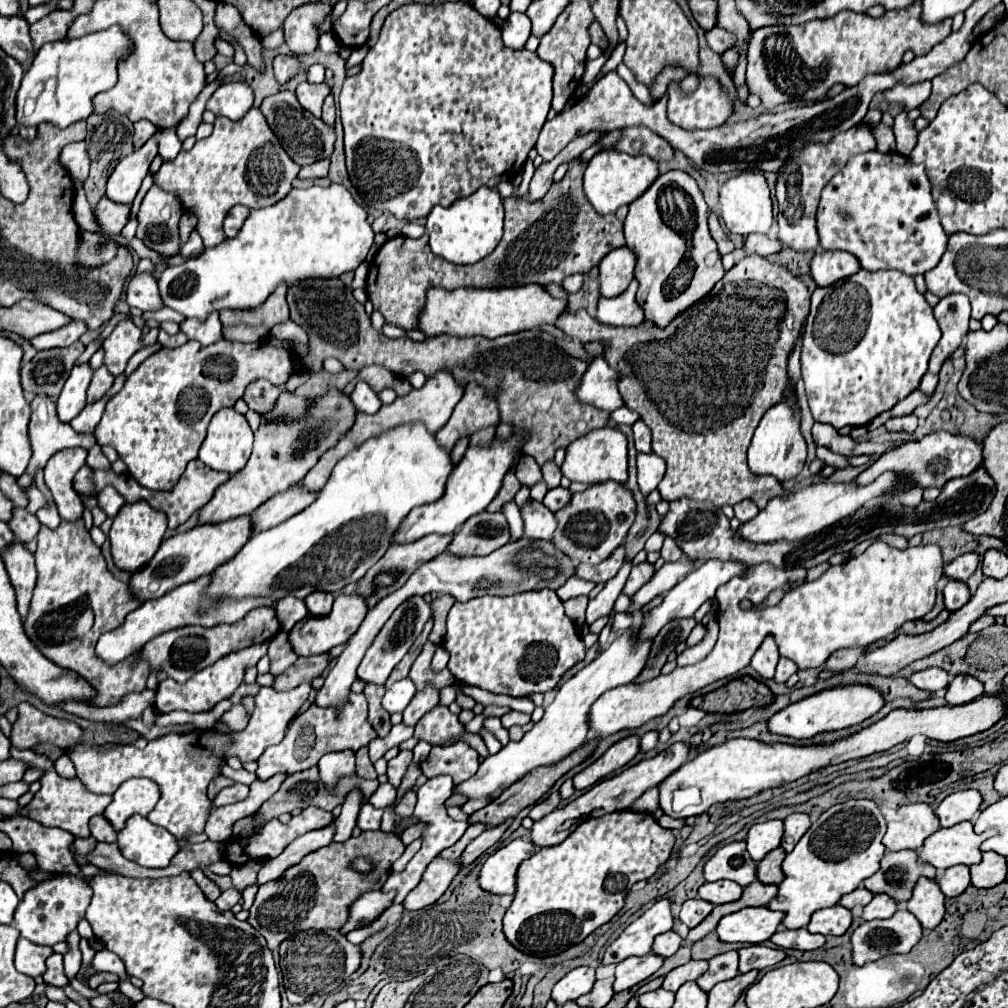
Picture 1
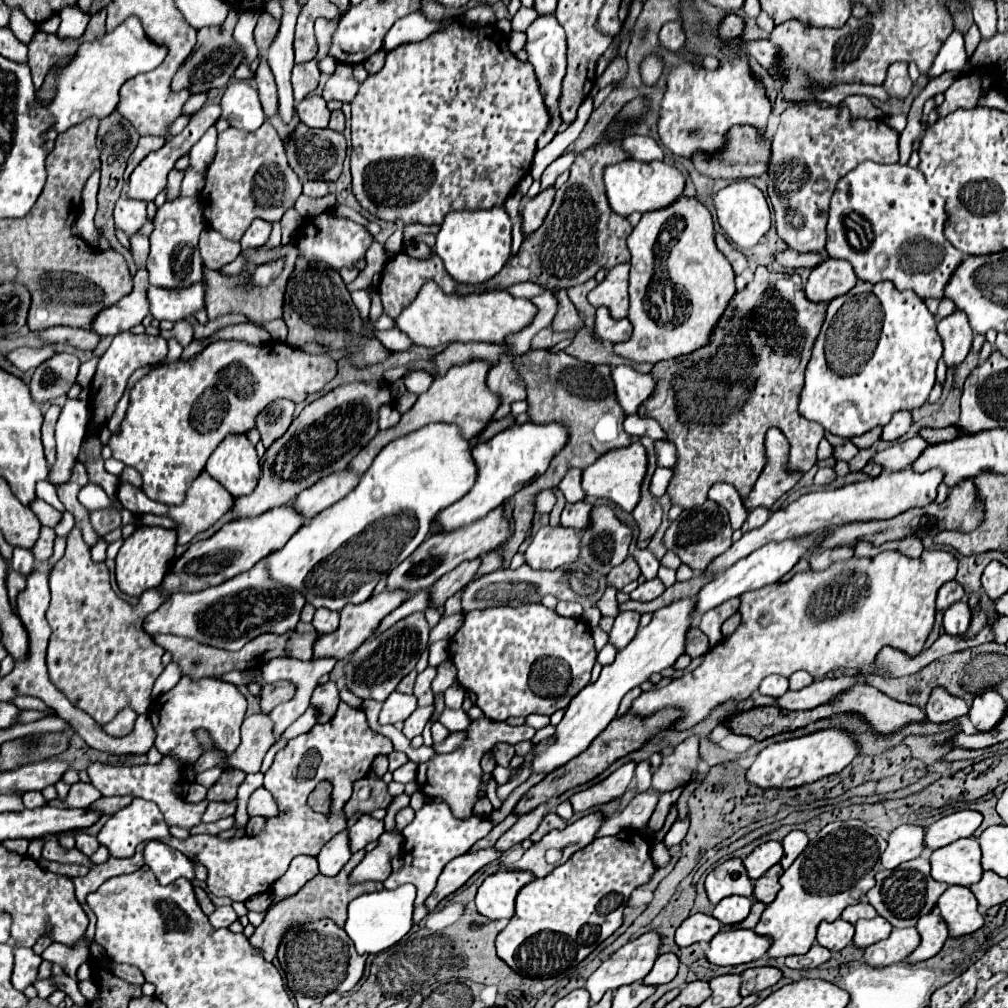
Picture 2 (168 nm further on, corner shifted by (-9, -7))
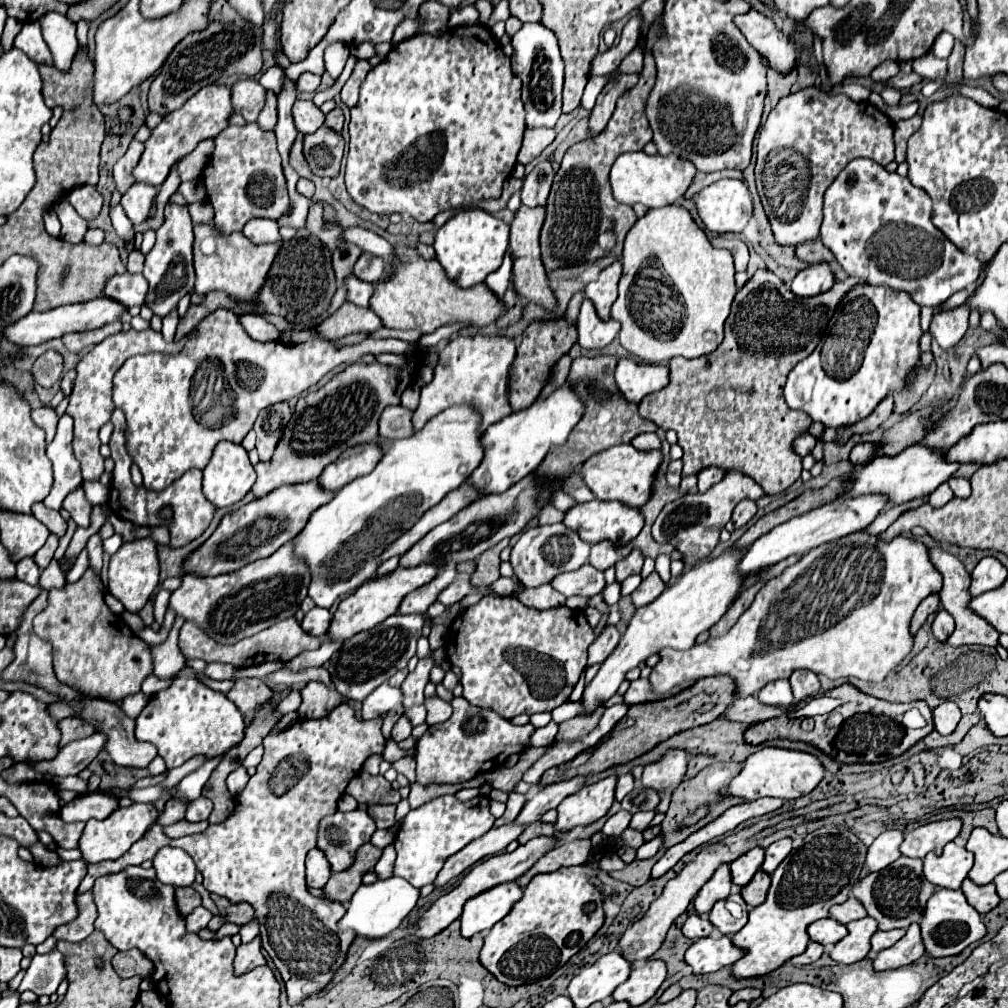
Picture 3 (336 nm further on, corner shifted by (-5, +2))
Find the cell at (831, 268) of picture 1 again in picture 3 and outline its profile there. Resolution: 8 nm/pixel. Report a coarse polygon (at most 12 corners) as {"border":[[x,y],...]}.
{"border":[[810,265],[794,277],[790,291],[814,297],[828,291],[830,265]]}

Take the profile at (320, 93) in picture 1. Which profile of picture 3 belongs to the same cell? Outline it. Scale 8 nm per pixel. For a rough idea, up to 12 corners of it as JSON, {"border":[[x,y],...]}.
{"border":[[312,101],[292,107],[296,129],[302,135],[324,125],[324,113]]}

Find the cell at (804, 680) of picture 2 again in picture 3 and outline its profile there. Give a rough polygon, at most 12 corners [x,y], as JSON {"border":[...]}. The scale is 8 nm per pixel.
{"border":[[792,673],[790,685],[796,701],[822,691],[814,673]]}

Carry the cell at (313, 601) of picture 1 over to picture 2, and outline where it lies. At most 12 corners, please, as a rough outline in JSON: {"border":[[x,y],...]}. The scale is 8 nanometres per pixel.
{"border":[[318,608],[312,620],[318,634],[334,632],[340,614]]}

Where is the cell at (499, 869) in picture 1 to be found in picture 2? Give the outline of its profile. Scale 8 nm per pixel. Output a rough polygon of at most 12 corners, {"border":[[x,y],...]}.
{"border":[[498,868],[476,894],[490,920],[514,916],[516,894],[534,874]]}

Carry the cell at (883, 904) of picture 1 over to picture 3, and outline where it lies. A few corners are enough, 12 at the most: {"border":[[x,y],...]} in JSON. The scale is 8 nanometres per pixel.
{"border":[[876,921],[846,925],[848,935],[826,947],[830,959],[852,965],[868,957]]}

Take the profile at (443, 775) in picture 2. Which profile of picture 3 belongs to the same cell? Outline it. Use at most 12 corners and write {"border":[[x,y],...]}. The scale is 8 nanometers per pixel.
{"border":[[454,697],[416,743],[420,785],[468,781],[530,747],[512,725]]}

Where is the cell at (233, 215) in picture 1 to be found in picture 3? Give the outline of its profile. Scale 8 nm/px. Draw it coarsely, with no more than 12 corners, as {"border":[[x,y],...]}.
{"border":[[248,221],[244,235],[254,245],[280,241],[278,223]]}

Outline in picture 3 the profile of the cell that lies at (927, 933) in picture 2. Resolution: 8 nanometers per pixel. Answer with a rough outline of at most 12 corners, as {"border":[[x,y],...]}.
{"border":[[918,923],[872,959],[874,971],[898,969],[924,955]]}

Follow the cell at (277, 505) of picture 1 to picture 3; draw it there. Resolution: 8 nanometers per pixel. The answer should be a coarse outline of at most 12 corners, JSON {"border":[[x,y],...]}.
{"border":[[376,441],[350,447],[318,477],[338,491],[368,475],[382,459]]}

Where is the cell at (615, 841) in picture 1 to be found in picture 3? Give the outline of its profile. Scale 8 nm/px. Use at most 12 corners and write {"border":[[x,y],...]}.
{"border":[[598,869],[536,875],[484,937],[508,987],[550,977],[604,923]]}

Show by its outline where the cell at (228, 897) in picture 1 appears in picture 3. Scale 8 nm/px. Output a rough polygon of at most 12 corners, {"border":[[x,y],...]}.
{"border":[[196,907],[186,917],[186,931],[198,933],[212,919],[210,911]]}

